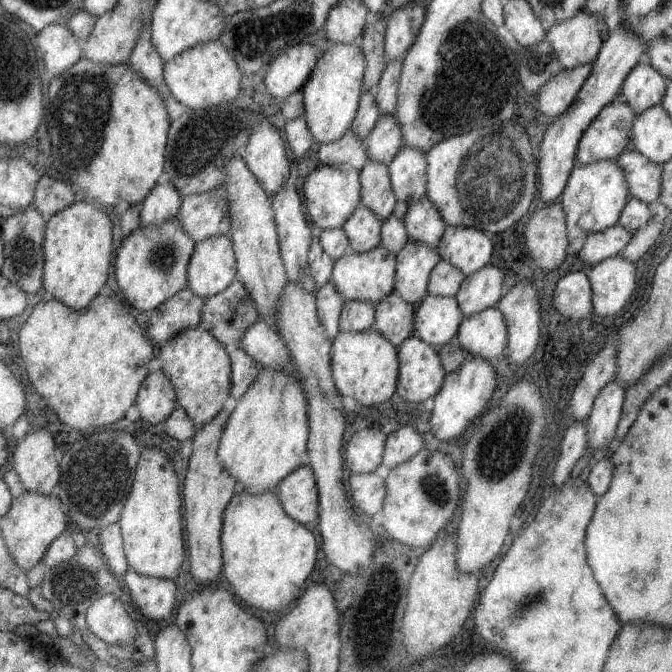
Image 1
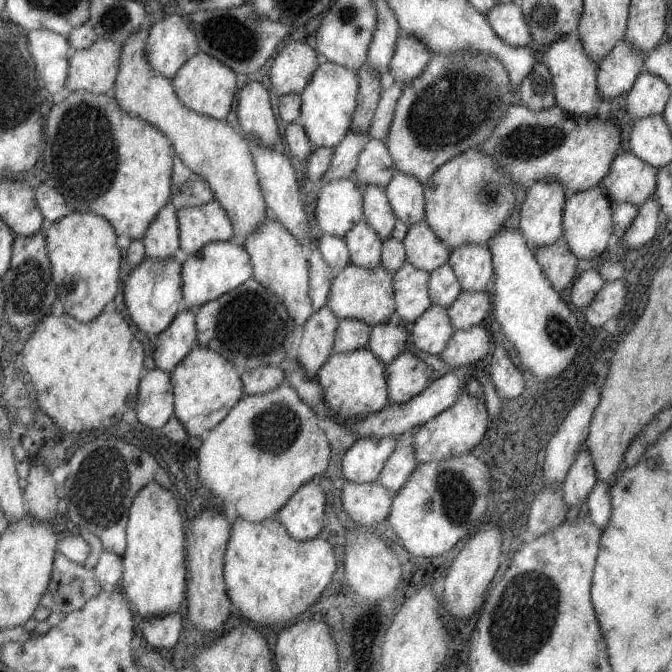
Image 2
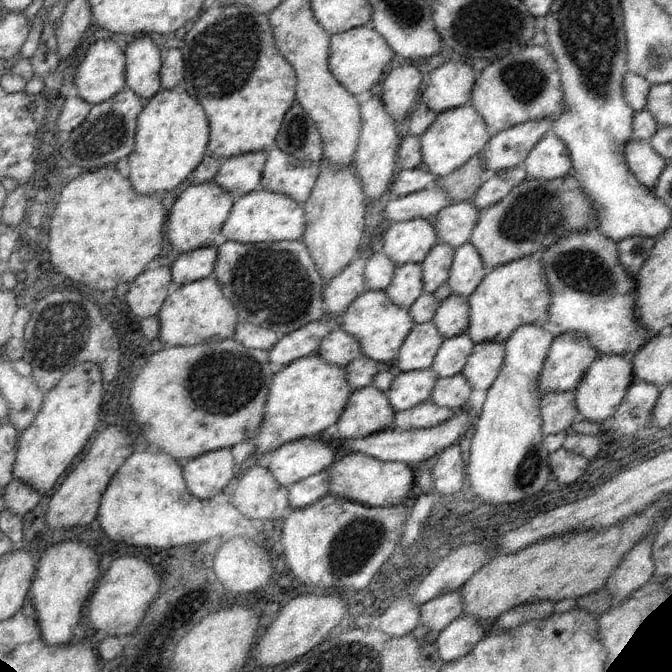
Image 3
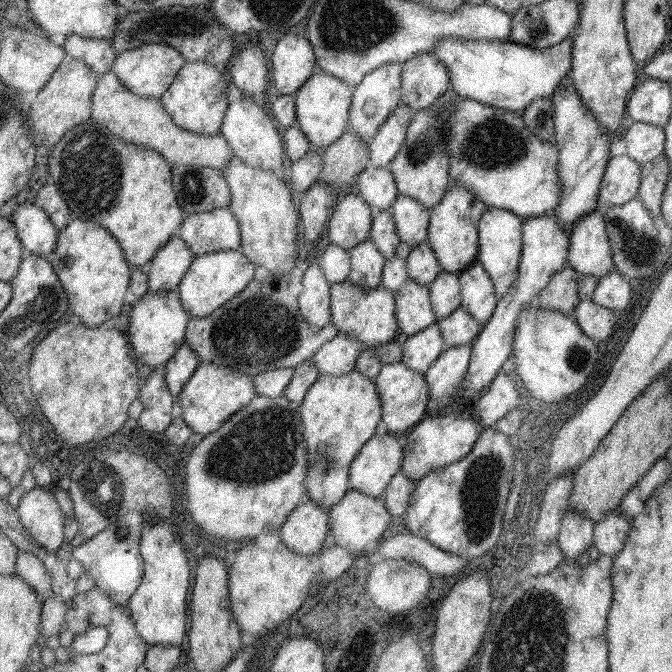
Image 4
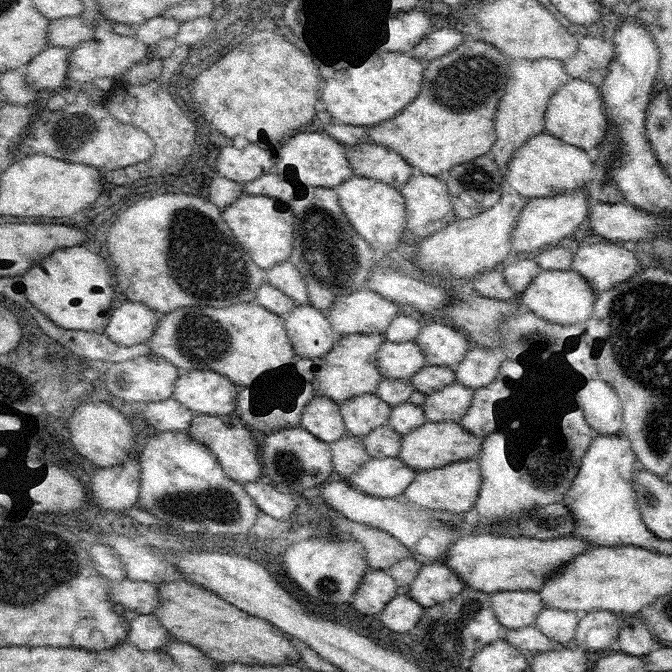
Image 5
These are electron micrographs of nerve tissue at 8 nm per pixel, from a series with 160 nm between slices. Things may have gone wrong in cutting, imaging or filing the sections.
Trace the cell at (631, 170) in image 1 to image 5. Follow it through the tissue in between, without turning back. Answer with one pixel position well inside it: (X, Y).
(518, 609)

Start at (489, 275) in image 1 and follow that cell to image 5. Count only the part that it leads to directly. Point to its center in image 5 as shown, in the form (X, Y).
(347, 452)

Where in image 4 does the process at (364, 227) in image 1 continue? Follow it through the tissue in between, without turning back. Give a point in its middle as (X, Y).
(366, 263)

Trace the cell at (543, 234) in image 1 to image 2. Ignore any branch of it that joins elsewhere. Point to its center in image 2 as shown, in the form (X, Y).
(558, 264)

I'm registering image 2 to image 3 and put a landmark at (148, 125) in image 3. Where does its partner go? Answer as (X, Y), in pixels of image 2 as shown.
(63, 264)

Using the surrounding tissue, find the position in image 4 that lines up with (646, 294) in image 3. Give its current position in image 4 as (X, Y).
(571, 130)

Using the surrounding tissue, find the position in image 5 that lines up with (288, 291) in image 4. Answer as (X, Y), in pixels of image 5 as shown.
(376, 284)

